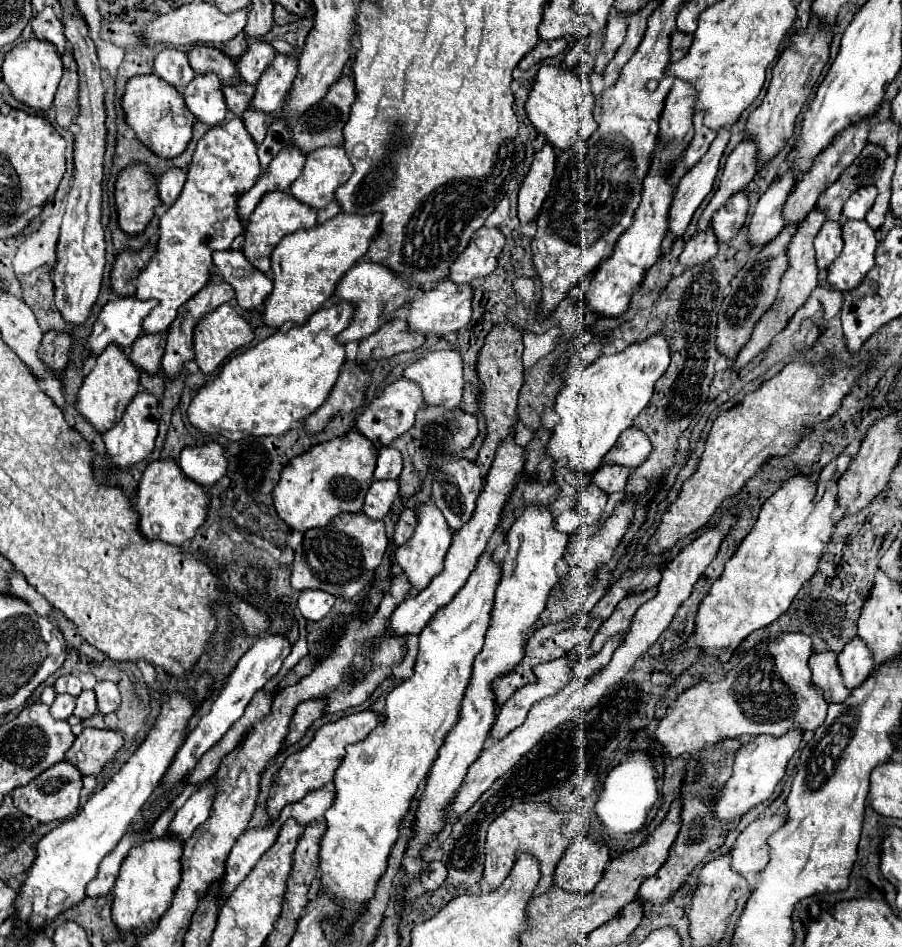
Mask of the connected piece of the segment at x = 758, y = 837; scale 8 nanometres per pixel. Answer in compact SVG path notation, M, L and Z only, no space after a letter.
M773 815L773 817L755 819L751 825L747 825L739 833L733 847L729 849L731 859L733 859L731 861L733 871L737 871L739 875L761 871L767 865L767 859L769 859L767 839L783 823L785 823L785 817Z

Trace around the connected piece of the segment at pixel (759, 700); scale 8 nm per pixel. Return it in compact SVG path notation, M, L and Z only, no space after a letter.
M785 633L777 637L775 641L763 641L759 643L759 655L747 663L745 667L739 667L739 673L735 675L733 683L697 683L683 691L677 701L673 701L667 707L665 717L659 721L655 729L655 741L659 747L671 757L679 757L685 753L695 753L703 747L711 747L721 739L727 737L743 737L743 735L781 735L787 733L791 727L799 727L805 731L815 731L821 727L827 715L827 703L821 697L819 689L809 687L809 657L811 657L811 637L805 637L803 633Z

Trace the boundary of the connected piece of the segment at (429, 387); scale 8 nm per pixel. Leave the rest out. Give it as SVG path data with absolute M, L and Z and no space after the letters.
M431 351L423 359L409 365L403 373L411 381L417 381L423 389L427 405L443 405L455 409L463 397L463 359L457 351Z

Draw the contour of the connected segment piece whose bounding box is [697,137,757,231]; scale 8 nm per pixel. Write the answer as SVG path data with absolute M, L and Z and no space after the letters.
M745 137L735 149L733 153L727 157L725 167L723 167L723 175L719 181L719 189L715 191L715 195L711 197L709 205L705 207L697 229L705 231L711 225L711 215L737 191L743 191L749 181L755 177L757 173L757 145L753 143L751 137Z

